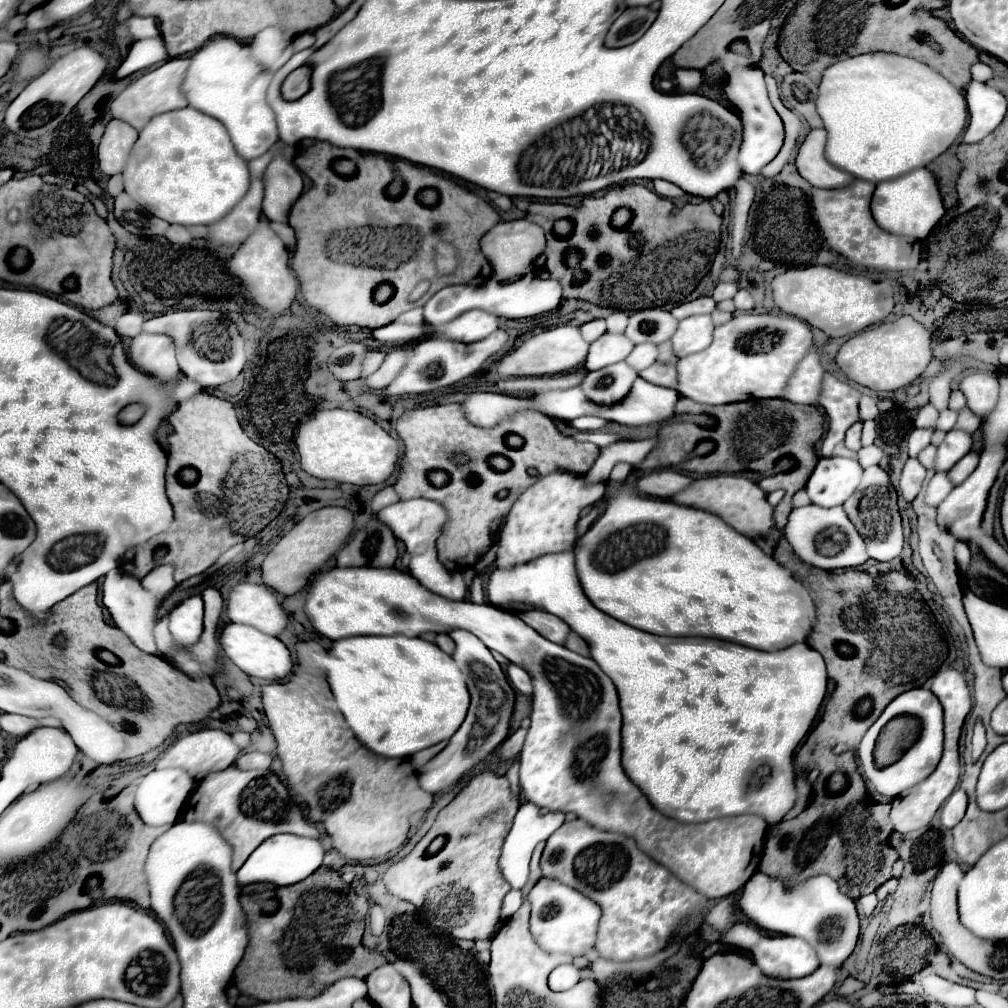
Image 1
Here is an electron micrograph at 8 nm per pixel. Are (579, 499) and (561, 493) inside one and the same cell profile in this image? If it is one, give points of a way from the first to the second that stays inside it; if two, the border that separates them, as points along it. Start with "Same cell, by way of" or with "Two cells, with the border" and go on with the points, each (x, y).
Same cell, by way of (570, 497)

